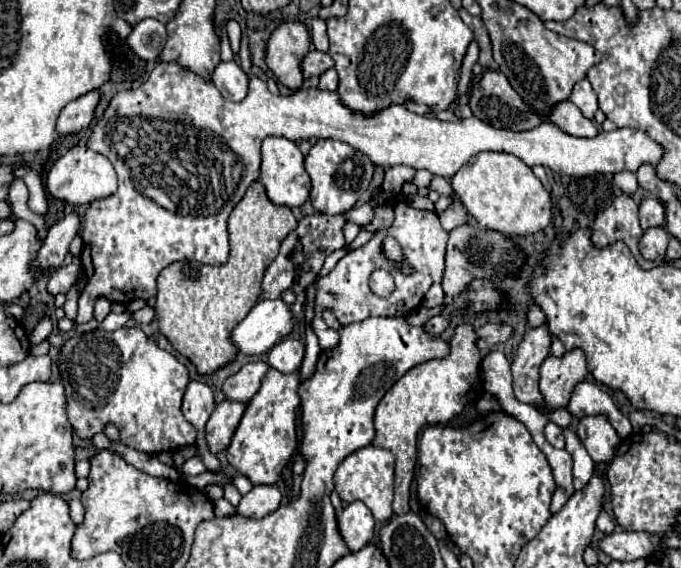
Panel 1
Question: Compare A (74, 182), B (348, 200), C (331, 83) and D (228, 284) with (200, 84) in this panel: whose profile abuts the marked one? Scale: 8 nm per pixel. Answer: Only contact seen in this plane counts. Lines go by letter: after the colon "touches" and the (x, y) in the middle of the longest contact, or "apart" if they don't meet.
A: touches (113, 169)
B: touches (350, 145)
C: touches (327, 90)
D: touches (206, 263)

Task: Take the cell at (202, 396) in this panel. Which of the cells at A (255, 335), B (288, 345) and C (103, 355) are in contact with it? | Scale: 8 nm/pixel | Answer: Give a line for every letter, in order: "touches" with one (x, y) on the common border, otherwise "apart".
A: apart
B: apart
C: touches (183, 414)

